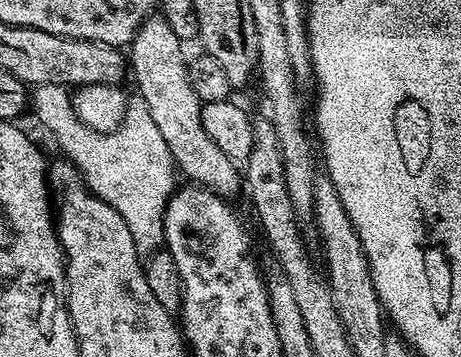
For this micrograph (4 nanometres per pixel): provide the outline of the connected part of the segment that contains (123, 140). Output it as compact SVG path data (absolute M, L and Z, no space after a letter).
M38 84L31 89L30 108L36 111L37 122L56 139L57 146L64 151L63 159L76 169L84 187L102 198L106 206L118 210L130 230L130 238L134 238L136 251L141 254L161 251L164 211L177 183L178 169L146 102L142 102L140 95L133 95L118 127L112 132L99 132L90 130L77 118L71 103L52 100L52 92L51 84Z

